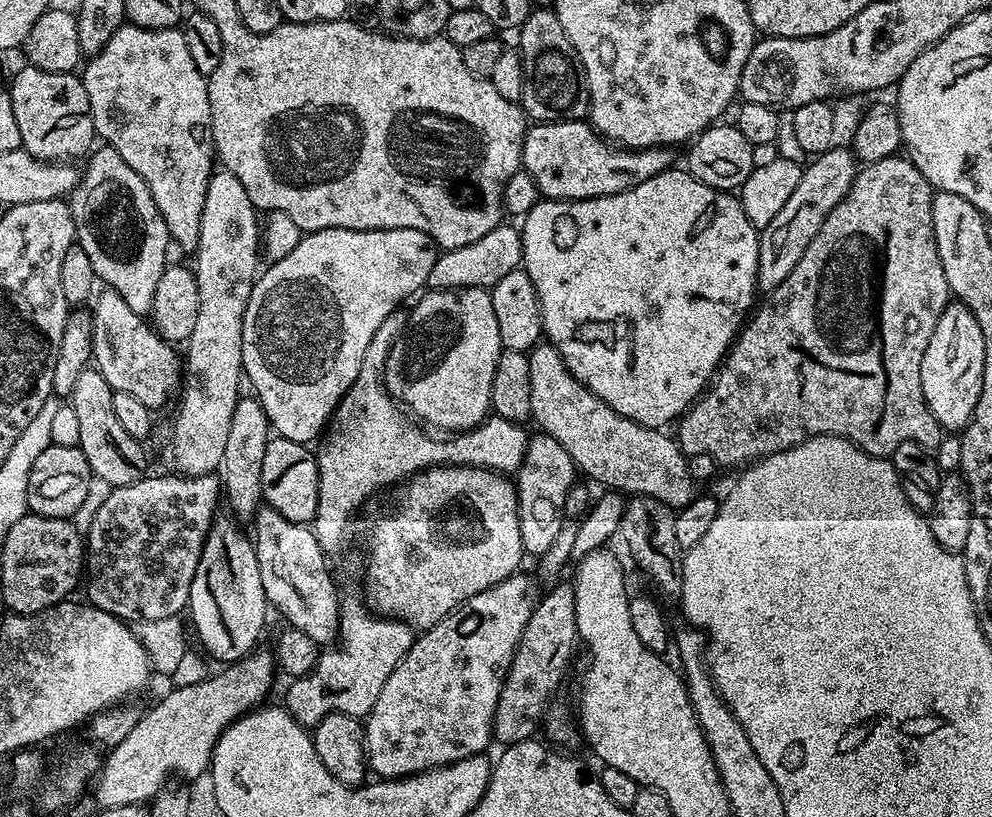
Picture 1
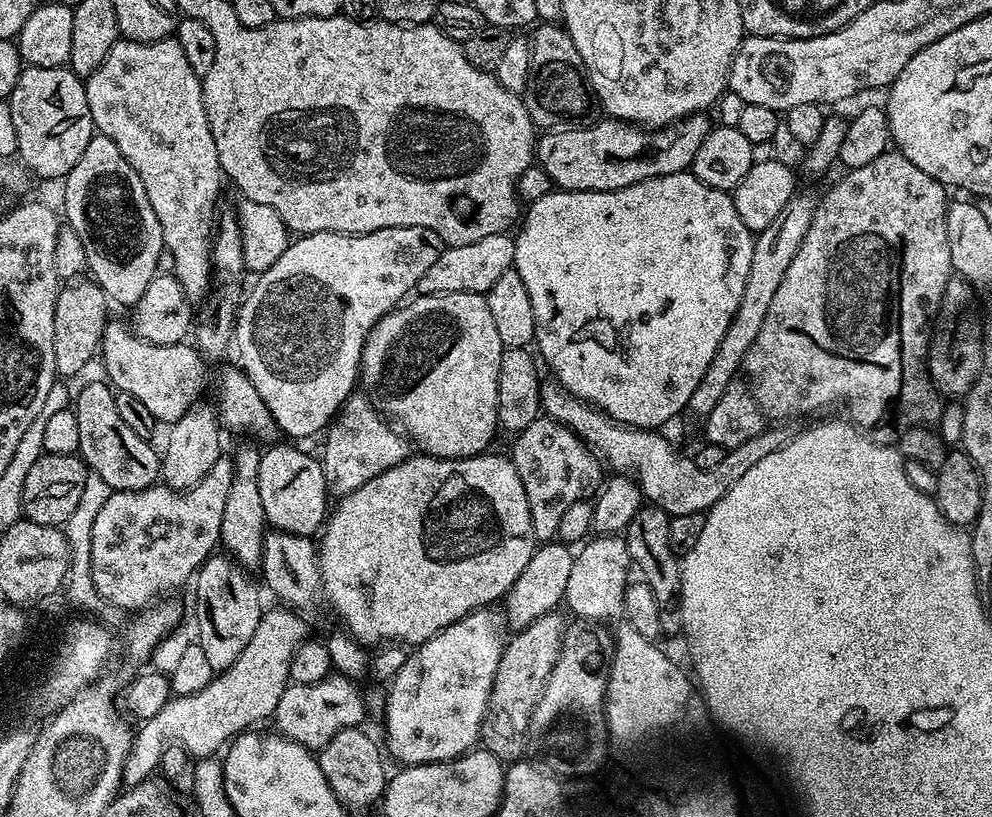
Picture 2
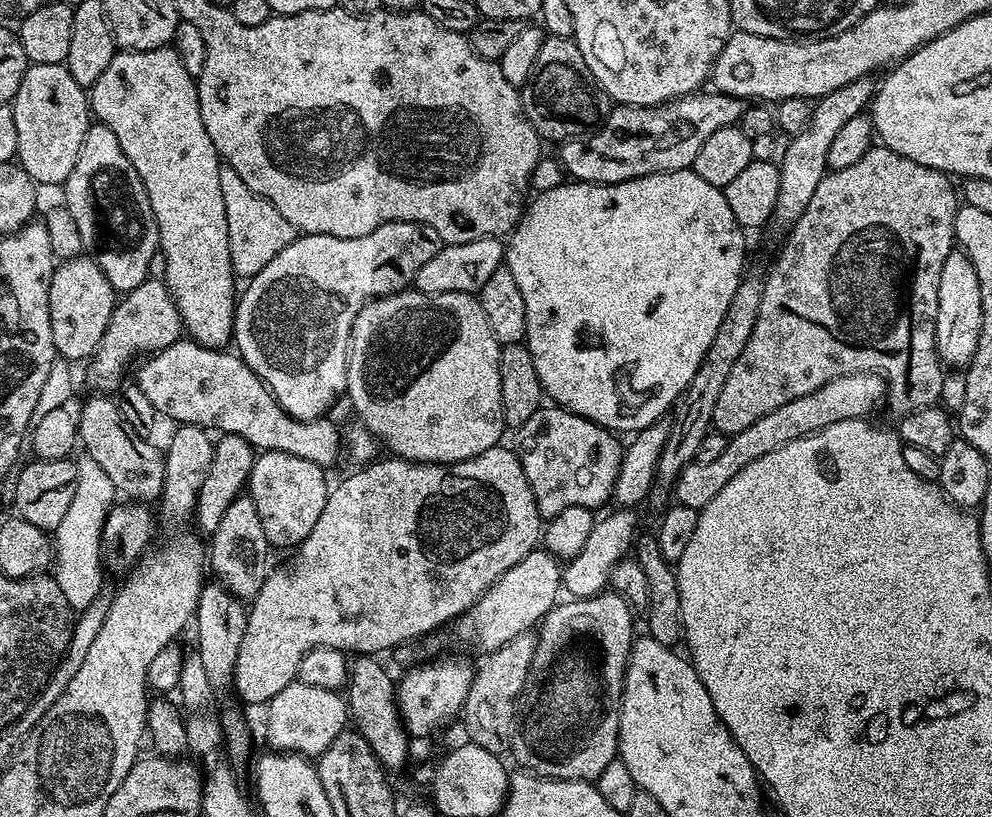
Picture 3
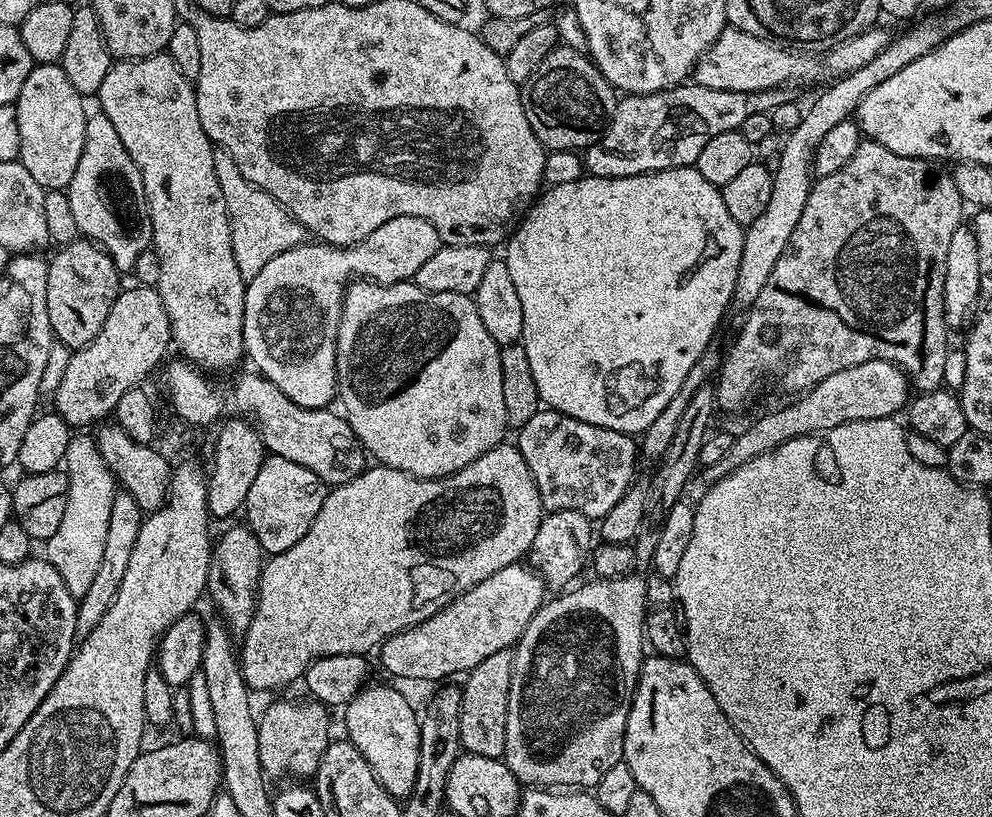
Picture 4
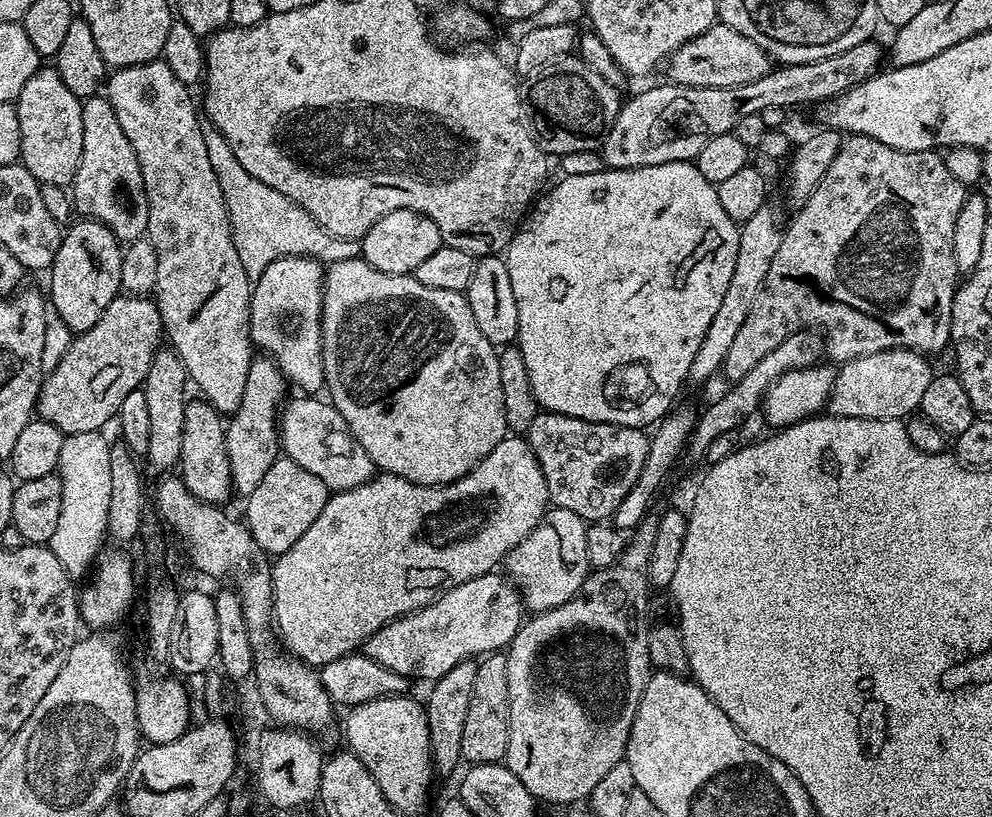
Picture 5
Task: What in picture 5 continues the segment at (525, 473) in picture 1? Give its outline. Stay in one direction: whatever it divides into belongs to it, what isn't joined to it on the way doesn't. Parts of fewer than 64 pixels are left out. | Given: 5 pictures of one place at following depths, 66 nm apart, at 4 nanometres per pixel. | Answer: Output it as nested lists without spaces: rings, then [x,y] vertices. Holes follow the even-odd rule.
[[[541,411],[540,415],[534,418],[534,422],[530,422],[526,439],[538,458],[538,466],[542,466],[549,501],[562,510],[574,510],[574,514],[578,514],[586,522],[604,522],[615,513],[622,498],[630,494],[630,486],[638,482],[638,474],[642,474],[642,466],[646,466],[649,437],[643,436],[644,434],[638,428],[599,424],[570,418],[566,414]]]

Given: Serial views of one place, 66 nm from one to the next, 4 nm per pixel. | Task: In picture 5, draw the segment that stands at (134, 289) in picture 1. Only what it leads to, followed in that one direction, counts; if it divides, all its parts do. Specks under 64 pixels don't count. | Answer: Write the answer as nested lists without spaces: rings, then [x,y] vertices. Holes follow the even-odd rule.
[[[107,95],[87,97],[80,109],[82,158],[70,185],[75,211],[81,217],[102,222],[121,242],[139,240],[148,231],[148,203],[134,146],[130,146],[130,138],[122,131],[118,114],[114,114],[114,106],[110,106]]]

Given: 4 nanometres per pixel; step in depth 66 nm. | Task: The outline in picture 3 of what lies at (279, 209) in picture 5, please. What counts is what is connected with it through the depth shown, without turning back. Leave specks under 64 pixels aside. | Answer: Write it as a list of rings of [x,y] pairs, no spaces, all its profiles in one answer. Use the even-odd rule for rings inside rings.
[[[221,165],[218,182],[221,183],[222,200],[225,203],[227,237],[230,238],[232,271],[241,279],[249,280],[261,272],[267,262],[293,243],[297,231],[272,203],[263,196],[257,196],[246,186],[234,168]]]

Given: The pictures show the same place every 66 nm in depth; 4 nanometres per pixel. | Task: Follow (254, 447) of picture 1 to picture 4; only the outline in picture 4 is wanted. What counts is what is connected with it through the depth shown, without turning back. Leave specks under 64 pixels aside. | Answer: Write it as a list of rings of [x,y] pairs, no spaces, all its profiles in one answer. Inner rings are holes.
[[[240,522],[233,528],[228,528],[219,537],[215,537],[212,545],[212,557],[210,558],[210,570],[208,571],[207,595],[212,595],[212,600],[216,603],[216,608],[220,611],[219,619],[227,626],[229,633],[233,637],[242,638],[246,634],[246,630],[250,626],[250,622],[254,618],[254,610],[256,609],[256,598],[260,586],[260,570],[264,566],[266,553],[264,547],[258,542],[258,538],[254,535],[247,523]]]

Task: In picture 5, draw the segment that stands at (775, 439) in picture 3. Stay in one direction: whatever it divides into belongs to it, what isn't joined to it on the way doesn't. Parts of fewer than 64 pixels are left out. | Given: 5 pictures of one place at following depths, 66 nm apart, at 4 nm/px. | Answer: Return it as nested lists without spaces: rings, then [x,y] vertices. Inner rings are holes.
[[[891,348],[843,361],[828,396],[827,411],[834,416],[853,416],[873,422],[903,421],[919,409],[922,394],[930,386],[934,369],[928,360],[927,355],[913,348]]]

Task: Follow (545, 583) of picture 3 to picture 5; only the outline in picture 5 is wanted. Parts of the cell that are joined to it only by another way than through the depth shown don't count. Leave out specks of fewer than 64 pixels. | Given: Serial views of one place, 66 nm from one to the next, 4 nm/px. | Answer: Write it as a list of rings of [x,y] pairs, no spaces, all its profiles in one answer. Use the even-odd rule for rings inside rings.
[[[491,572],[471,579],[469,582],[460,583],[456,587],[449,588],[444,593],[439,593],[434,599],[416,612],[407,612],[405,616],[399,616],[386,626],[382,626],[362,645],[363,655],[369,656],[378,662],[378,666],[386,666],[386,670],[394,670],[394,674],[416,680],[428,680],[435,682],[448,670],[456,667],[460,662],[492,654],[505,649],[511,644],[524,620],[523,601],[515,585],[503,575]]]

